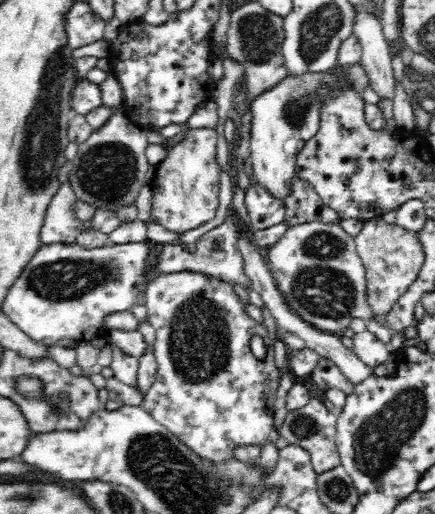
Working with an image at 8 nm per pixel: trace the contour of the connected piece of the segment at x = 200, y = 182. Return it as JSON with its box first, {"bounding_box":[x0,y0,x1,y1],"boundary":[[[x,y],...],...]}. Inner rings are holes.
{"bounding_box":[151,128,220,232],"boundary":[[[186,128],[185,131],[186,137],[175,143],[167,152],[167,158],[158,163],[156,178],[151,183],[151,219],[153,219],[153,223],[161,224],[171,232],[186,232],[209,222],[215,216],[217,206],[219,206],[220,170],[215,148],[217,146],[217,131],[213,128]]]}

